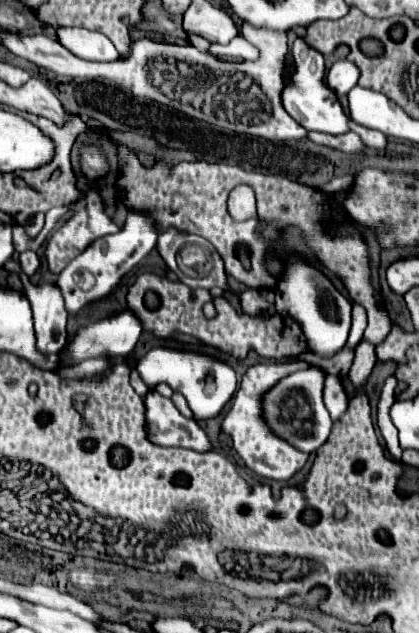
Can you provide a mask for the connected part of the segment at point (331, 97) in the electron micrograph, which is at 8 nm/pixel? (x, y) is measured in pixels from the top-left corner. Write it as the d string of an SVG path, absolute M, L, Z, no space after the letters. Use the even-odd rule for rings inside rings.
M296 38L292 46L294 72L282 90L282 104L288 114L306 130L316 130L324 134L344 134L348 132L348 116L344 114L336 94L324 82L324 56L310 48L302 38Z

